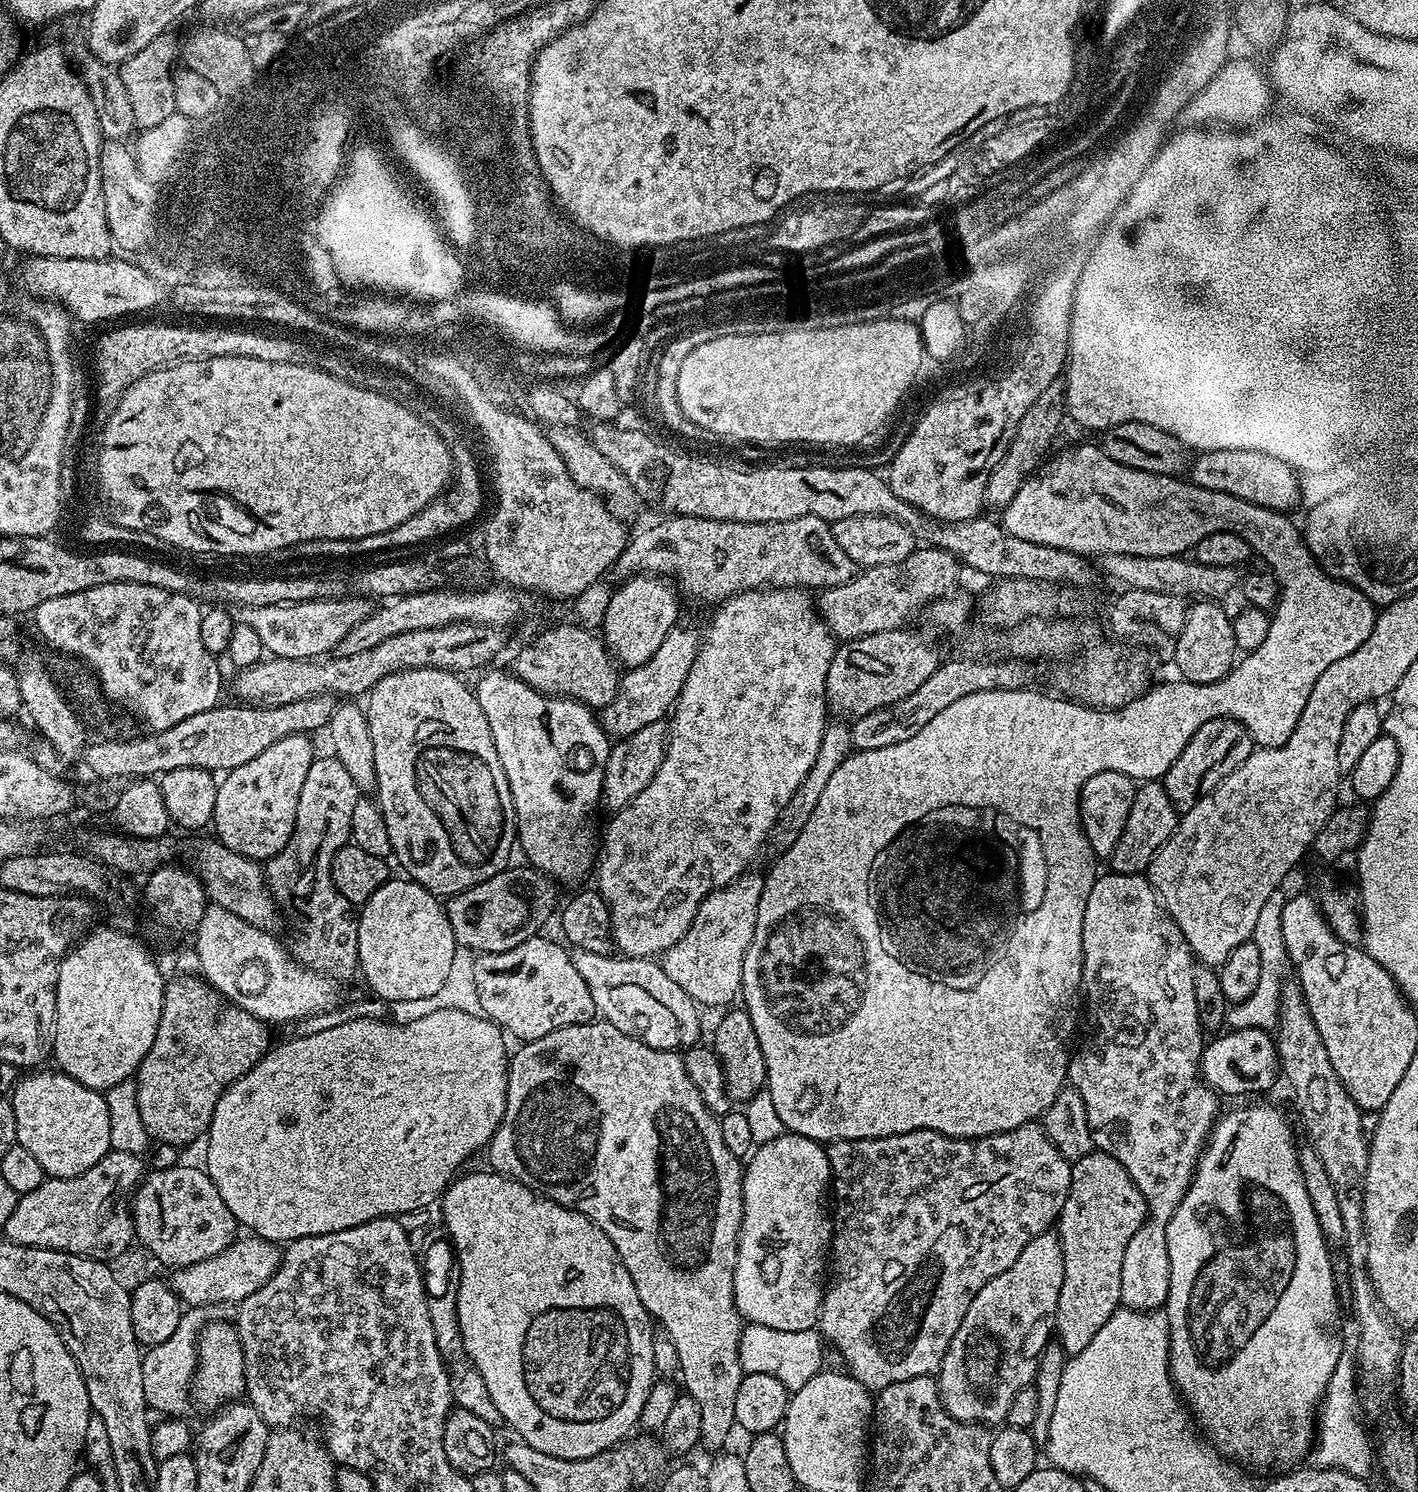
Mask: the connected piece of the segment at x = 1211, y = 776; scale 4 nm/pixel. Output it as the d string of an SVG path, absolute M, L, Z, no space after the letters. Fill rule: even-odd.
M1210 718L1210 722L1198 726L1198 734L1194 734L1194 738L1186 742L1186 750L1178 754L1174 766L1170 766L1170 770L1162 778L1166 794L1177 813L1190 811L1207 792L1212 792L1235 768L1242 766L1242 762L1250 758L1253 750L1252 736L1246 726L1242 726L1242 722L1234 718Z

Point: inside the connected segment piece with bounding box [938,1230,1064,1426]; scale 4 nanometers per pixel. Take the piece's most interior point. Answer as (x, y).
(995, 1353)

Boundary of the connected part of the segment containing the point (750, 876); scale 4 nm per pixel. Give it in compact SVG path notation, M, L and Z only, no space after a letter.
M749 870L724 888L711 892L698 906L698 914L694 914L694 922L690 922L686 934L682 934L682 938L662 954L666 975L678 982L697 1005L705 1009L723 1009L735 1001L732 1000L735 996L737 999L741 995L742 962L754 938L758 902L763 889L764 876L756 870Z

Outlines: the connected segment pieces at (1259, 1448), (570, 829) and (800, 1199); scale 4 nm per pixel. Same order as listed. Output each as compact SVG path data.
M1248 1104L1245 1108L1226 1112L1212 1125L1190 1186L1178 1210L1174 1210L1166 1230L1166 1246L1170 1254L1170 1294L1166 1305L1170 1330L1168 1369L1191 1419L1203 1429L1212 1447L1221 1456L1233 1462L1239 1461L1241 1465L1253 1464L1256 1468L1268 1468L1273 1464L1280 1468L1276 1470L1288 1470L1299 1465L1303 1461L1300 1459L1303 1456L1305 1459L1313 1447L1320 1401L1324 1399L1324 1391L1342 1355L1342 1309L1336 1296L1330 1248L1318 1226L1318 1218L1314 1218L1314 1206L1310 1206L1306 1182L1302 1182L1302 1170L1296 1157L1298 1144L1292 1141L1292 1128L1287 1118L1272 1104Z
M506 670L487 672L474 684L474 691L478 706L482 706L482 714L486 714L486 722L490 724L494 750L498 750L498 762L502 762L510 786L519 851L521 848L528 855L527 863L537 872L561 885L572 884L593 871L598 856L598 840L592 837L591 820L592 811L596 804L598 808L602 798L610 737L600 724L597 713L582 702L570 700L567 696L548 696Z
M785 1131L783 1136L774 1138L770 1142L759 1145L747 1157L744 1169L744 1217L740 1227L738 1238L738 1254L734 1266L734 1302L740 1311L741 1317L748 1324L761 1324L770 1326L774 1330L794 1330L795 1332L811 1332L817 1327L820 1319L820 1303L824 1300L824 1289L826 1287L826 1261L830 1256L832 1247L832 1218L829 1209L824 1209L824 1195L827 1197L832 1182L832 1167L828 1161L825 1145L819 1140L811 1140L805 1136L799 1136L790 1131Z

